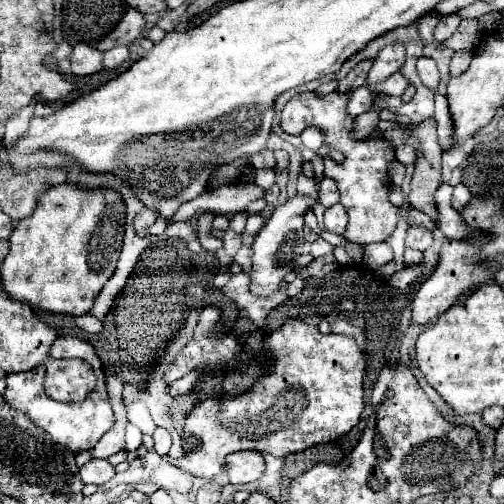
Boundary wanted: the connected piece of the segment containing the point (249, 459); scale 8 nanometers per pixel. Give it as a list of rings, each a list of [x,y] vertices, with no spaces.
[[[236,451],[228,454],[226,468],[228,468],[230,484],[254,482],[264,474],[264,458],[258,451]]]

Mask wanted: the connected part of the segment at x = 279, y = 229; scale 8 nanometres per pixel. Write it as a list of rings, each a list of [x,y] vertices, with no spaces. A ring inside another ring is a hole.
[[[296,194],[294,198],[286,200],[284,204],[278,204],[274,212],[270,214],[268,222],[262,226],[262,230],[256,234],[252,250],[254,250],[254,266],[252,266],[252,284],[250,292],[256,296],[270,296],[276,292],[286,278],[288,272],[294,268],[294,260],[302,254],[304,248],[304,214],[314,206],[314,200]]]

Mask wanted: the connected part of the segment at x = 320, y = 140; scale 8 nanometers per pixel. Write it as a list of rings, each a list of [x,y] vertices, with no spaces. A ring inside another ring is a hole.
[[[316,126],[306,128],[306,130],[300,134],[300,138],[302,138],[302,144],[304,144],[306,148],[314,150],[314,152],[324,144],[324,134],[322,134],[322,130],[316,130]]]

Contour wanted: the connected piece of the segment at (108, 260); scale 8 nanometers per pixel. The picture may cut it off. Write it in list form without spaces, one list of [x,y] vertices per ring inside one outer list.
[[[72,182],[46,186],[40,194],[34,212],[28,218],[22,218],[14,232],[10,234],[10,254],[2,264],[2,284],[4,290],[14,300],[28,302],[32,306],[40,306],[42,310],[56,314],[88,314],[96,294],[102,290],[106,280],[114,274],[118,254],[122,250],[126,224],[126,204],[120,192],[112,188],[82,188]]]

